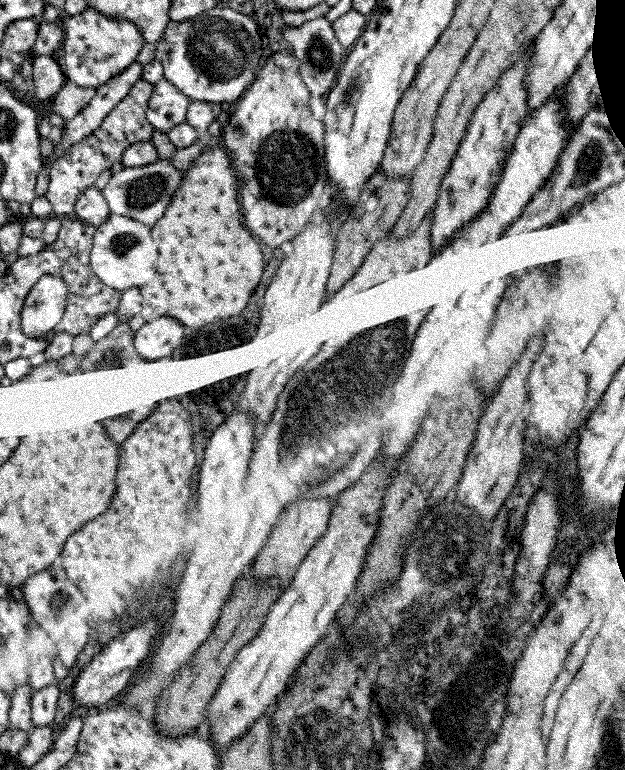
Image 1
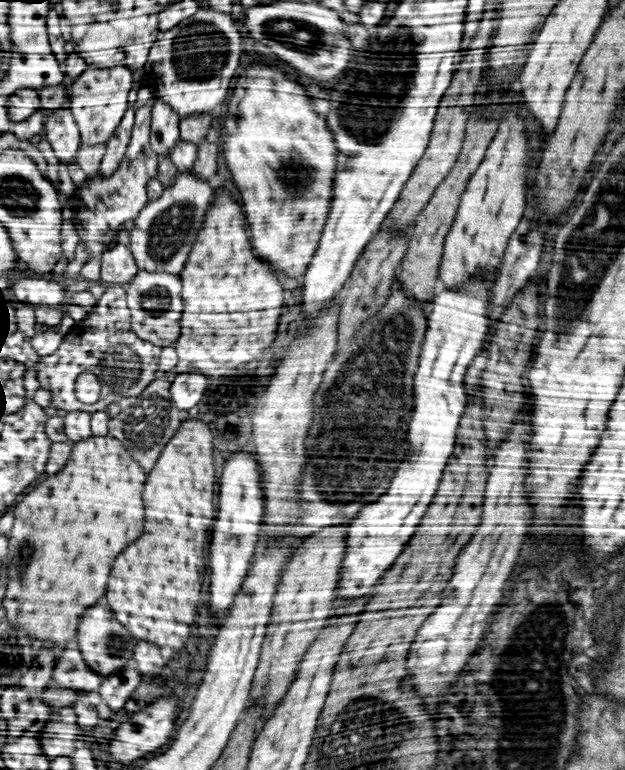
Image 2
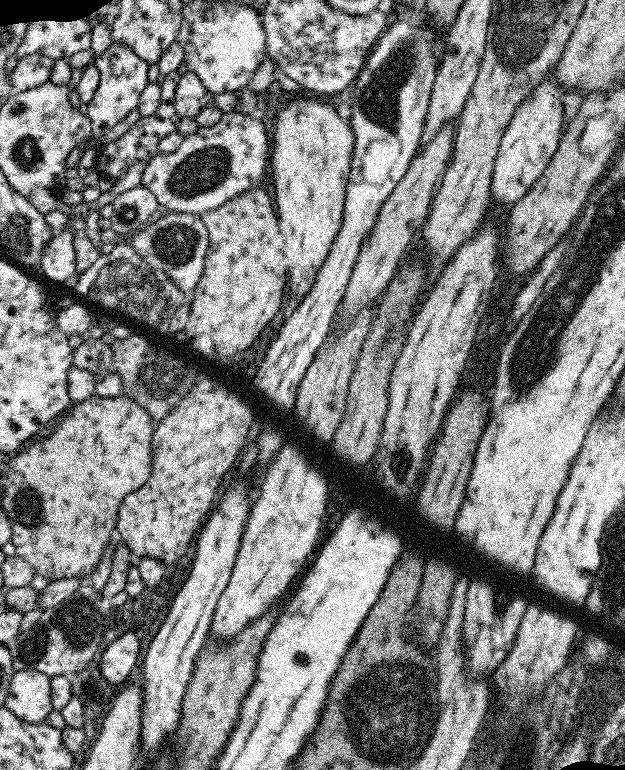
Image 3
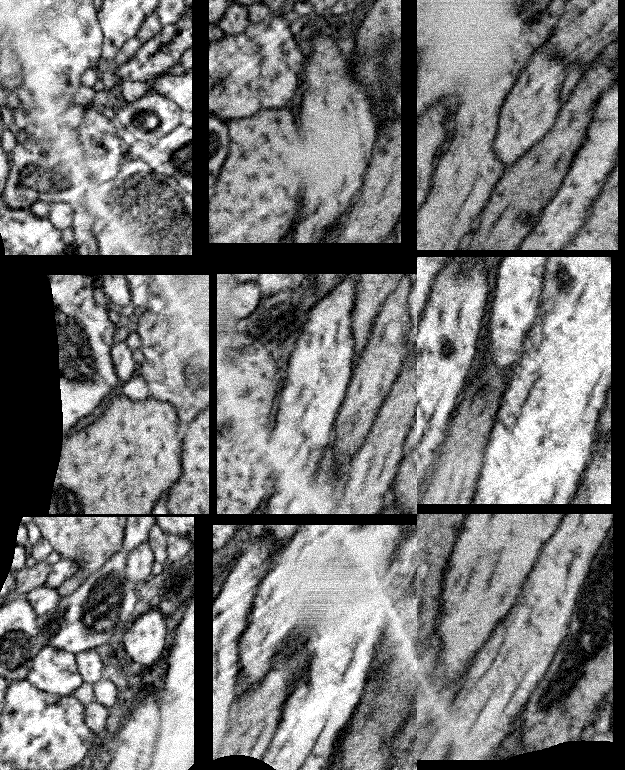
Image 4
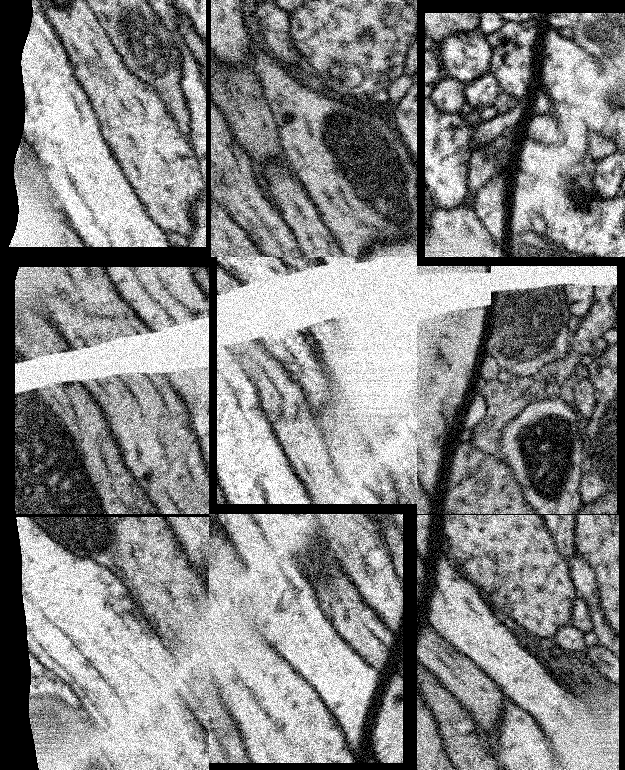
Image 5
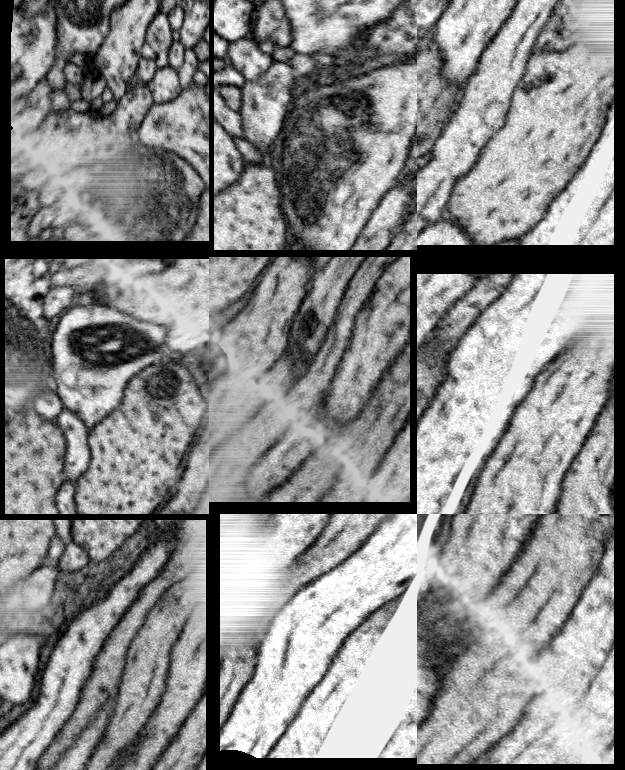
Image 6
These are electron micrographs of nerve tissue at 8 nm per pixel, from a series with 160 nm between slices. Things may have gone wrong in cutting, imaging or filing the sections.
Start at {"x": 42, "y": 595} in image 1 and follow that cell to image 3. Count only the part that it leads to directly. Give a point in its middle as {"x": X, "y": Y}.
{"x": 124, "y": 561}

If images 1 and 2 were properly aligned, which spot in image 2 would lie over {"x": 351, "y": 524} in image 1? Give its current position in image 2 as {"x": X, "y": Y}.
{"x": 392, "y": 526}

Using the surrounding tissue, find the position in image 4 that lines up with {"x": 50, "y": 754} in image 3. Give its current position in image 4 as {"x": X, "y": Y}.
{"x": 83, "y": 725}

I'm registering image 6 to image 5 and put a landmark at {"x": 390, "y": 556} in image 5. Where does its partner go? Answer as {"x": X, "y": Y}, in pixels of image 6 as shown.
{"x": 264, "y": 481}

